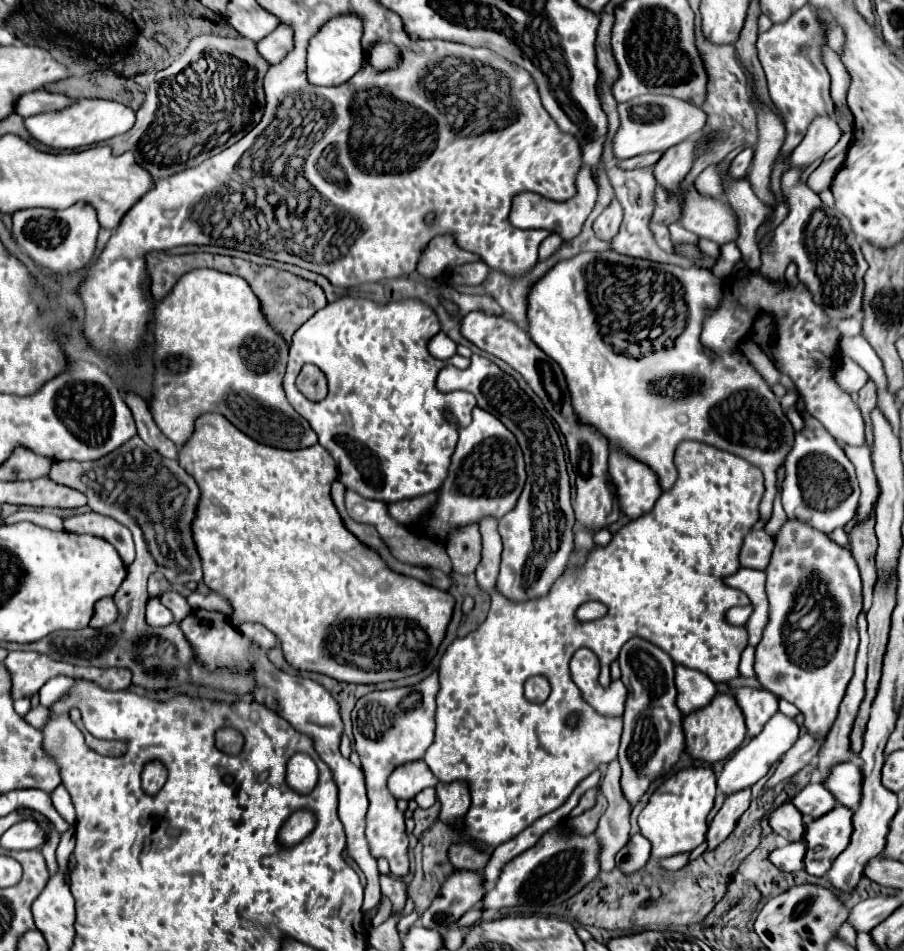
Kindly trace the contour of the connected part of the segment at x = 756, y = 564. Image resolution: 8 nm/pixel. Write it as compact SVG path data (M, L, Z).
M752 531L746 535L742 551L740 551L740 565L750 569L766 569L774 551L774 541L764 531Z

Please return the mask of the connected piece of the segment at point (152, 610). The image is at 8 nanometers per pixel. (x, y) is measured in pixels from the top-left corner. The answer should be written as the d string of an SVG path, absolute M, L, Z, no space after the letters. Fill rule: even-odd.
M152 598L148 601L146 607L146 621L150 625L168 625L172 621L172 613L162 605L157 598Z

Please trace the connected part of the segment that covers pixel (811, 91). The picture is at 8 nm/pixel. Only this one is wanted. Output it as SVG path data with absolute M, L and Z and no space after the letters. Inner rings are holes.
M806 5L798 9L786 23L772 25L766 33L760 33L756 43L758 59L768 79L770 99L786 119L786 155L792 153L816 115L834 115L834 103L830 97L830 73L826 73L826 67L820 61L820 45L824 45L824 37L820 37L820 25L816 25L816 17L818 11Z

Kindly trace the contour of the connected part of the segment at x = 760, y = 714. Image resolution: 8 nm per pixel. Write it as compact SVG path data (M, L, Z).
M718 683L720 693L732 693L736 703L740 705L748 735L756 737L766 721L778 711L778 699L766 689L752 689L752 687L740 687L740 689L730 689L726 683Z

